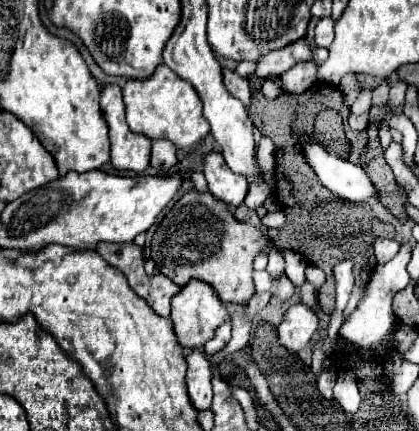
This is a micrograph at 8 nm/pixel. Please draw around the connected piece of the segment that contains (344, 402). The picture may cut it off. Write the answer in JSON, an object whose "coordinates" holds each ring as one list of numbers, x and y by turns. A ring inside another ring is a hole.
{"coordinates":[[351,372,339,376,339,380,335,384,335,402,347,414,355,414,359,410,361,396,359,396,359,390,357,390,357,380,355,380,355,376]]}

